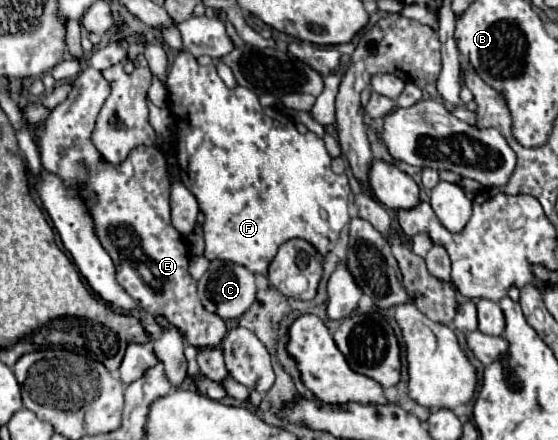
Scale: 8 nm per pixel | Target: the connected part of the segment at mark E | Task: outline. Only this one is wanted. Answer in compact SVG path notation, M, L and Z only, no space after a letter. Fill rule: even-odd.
M86 68L74 78L68 98L55 108L50 108L48 124L44 124L44 142L36 140L38 150L40 150L42 168L46 172L58 176L62 180L64 188L78 190L78 198L84 202L88 214L92 216L94 232L96 232L100 244L114 260L118 284L136 302L140 302L140 306L146 312L150 312L154 316L164 316L170 324L182 328L188 336L188 344L192 344L196 348L220 346L220 342L226 334L226 324L218 314L212 314L202 306L202 302L196 294L196 280L188 272L188 262L190 262L188 246L184 242L184 236L170 222L170 180L166 176L166 160L164 160L162 152L156 146L152 146L152 148L136 146L136 148L132 148L132 152L128 154L128 158L124 162L110 164L102 158L102 154L98 152L98 148L92 142L96 118L98 118L98 112L100 112L102 104L106 102L108 94L110 94L110 84L94 68Z

